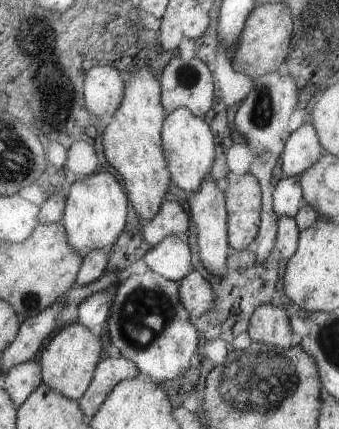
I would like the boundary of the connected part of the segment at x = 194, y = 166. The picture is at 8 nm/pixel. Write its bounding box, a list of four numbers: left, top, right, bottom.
[161,108,215,196]

